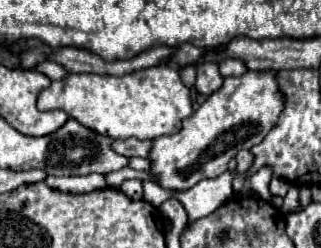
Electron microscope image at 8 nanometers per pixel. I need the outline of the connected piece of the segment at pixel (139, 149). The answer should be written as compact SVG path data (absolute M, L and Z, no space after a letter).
M128 138L128 140L116 140L112 144L112 150L116 150L116 154L124 154L126 158L132 156L148 156L150 150L150 140L136 140L136 138Z

